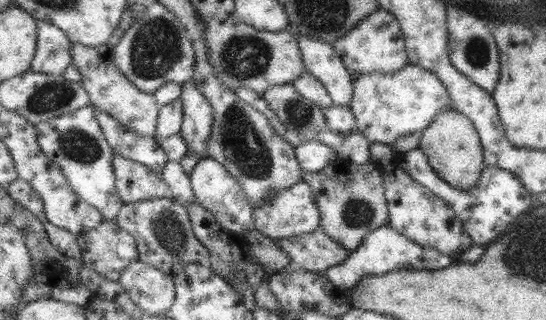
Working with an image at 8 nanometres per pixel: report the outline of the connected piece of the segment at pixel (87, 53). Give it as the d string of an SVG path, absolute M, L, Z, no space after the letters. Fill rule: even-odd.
M72 42L71 52L73 63L79 68L83 78L81 84L87 89L96 108L115 117L124 129L133 130L141 137L157 137L162 103L157 100L154 93L138 89L124 73L120 72L118 66L110 61L110 49L106 45L90 47Z

